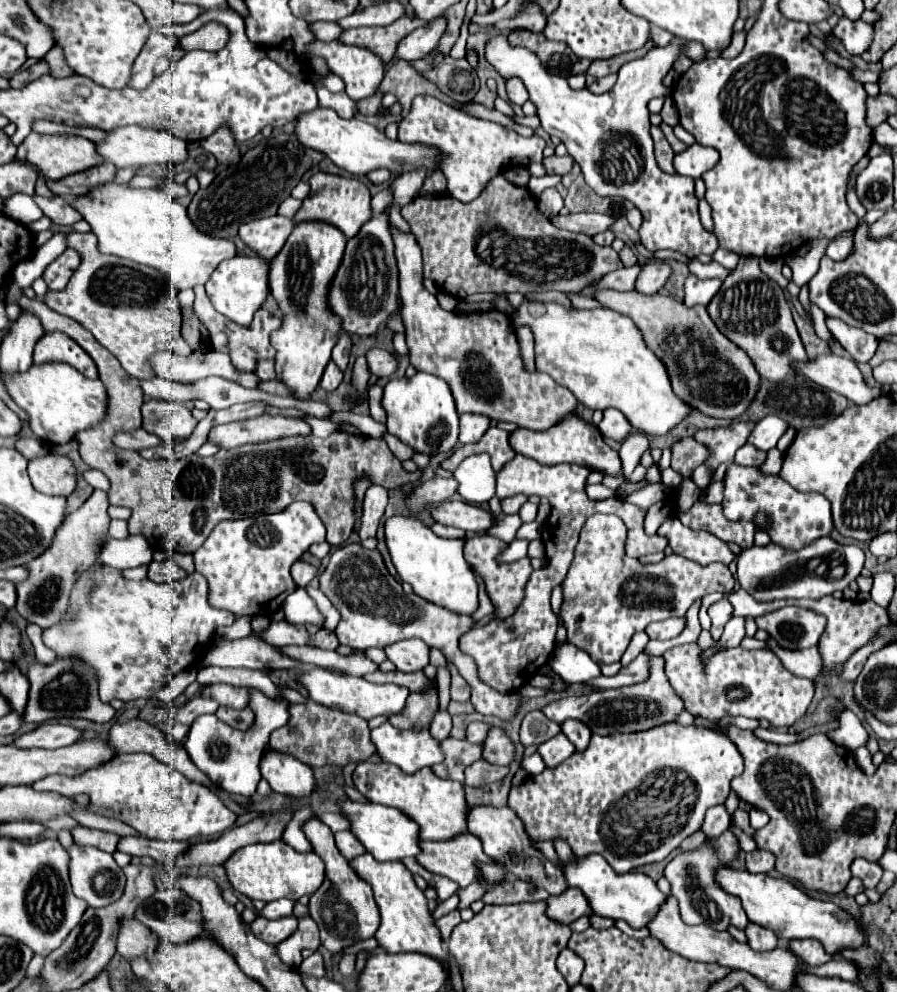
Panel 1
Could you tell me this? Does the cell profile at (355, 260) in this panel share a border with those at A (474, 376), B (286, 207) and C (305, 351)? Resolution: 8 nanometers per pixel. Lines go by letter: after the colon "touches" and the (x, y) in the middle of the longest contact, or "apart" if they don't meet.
A: touches (396, 264)
B: apart
C: touches (330, 283)

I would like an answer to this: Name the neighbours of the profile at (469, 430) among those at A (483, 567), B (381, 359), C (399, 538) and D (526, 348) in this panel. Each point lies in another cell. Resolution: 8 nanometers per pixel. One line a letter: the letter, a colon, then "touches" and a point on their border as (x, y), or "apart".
A: apart
B: apart
C: apart
D: apart

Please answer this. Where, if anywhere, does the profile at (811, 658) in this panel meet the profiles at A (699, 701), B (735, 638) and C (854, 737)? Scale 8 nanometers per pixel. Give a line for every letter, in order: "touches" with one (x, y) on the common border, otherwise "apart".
A: touches (788, 669)
B: apart
C: apart

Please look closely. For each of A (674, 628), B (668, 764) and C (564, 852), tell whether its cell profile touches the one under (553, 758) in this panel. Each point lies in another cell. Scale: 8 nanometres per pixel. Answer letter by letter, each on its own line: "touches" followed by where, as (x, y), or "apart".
A: apart
B: touches (561, 762)
C: apart

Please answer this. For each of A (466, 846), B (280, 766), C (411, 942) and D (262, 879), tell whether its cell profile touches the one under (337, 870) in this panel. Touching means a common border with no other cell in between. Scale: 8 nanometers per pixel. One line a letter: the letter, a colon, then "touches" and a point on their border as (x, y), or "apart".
A: apart
B: apart
C: touches (371, 893)
D: touches (324, 868)

